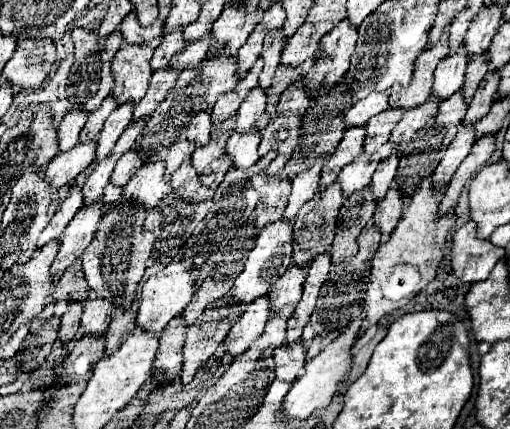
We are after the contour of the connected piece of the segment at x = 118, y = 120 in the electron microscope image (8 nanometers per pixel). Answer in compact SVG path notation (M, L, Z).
M128 101L128 103L122 103L122 105L120 105L120 107L106 119L104 129L102 129L102 133L100 133L100 137L98 137L96 161L94 161L82 175L78 175L76 181L84 181L84 179L92 173L92 167L112 151L112 147L116 145L116 141L118 141L118 137L122 135L122 131L130 125L130 121L132 121L132 113L134 113L134 103Z

